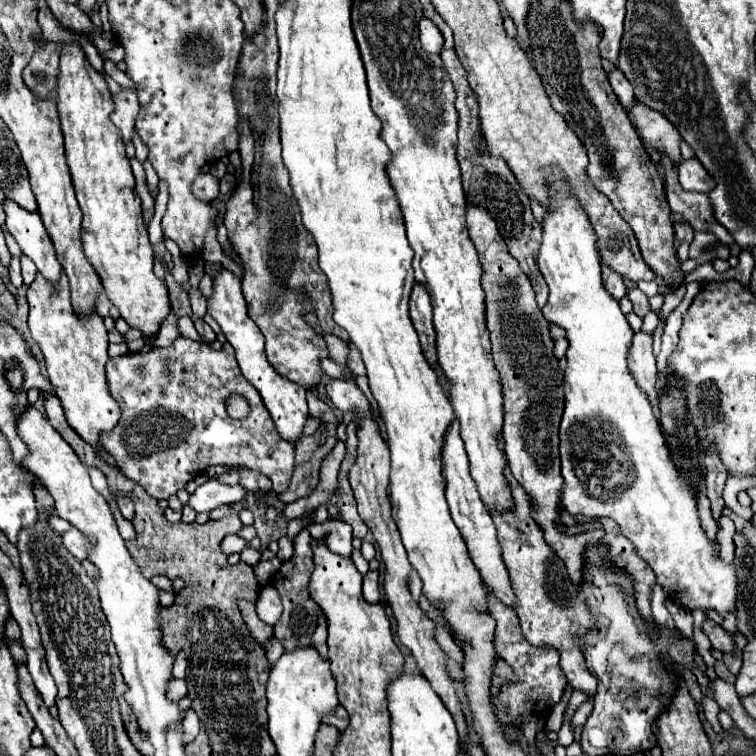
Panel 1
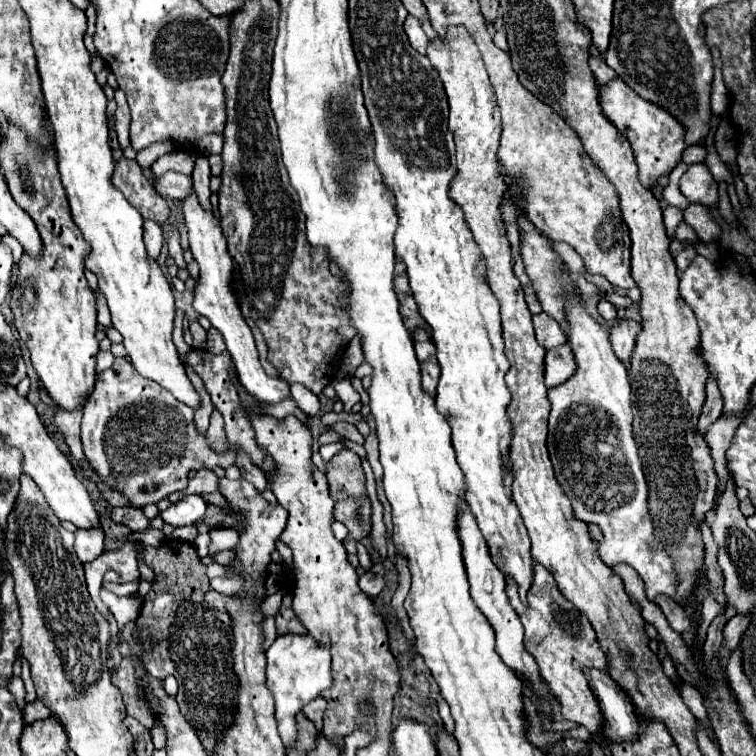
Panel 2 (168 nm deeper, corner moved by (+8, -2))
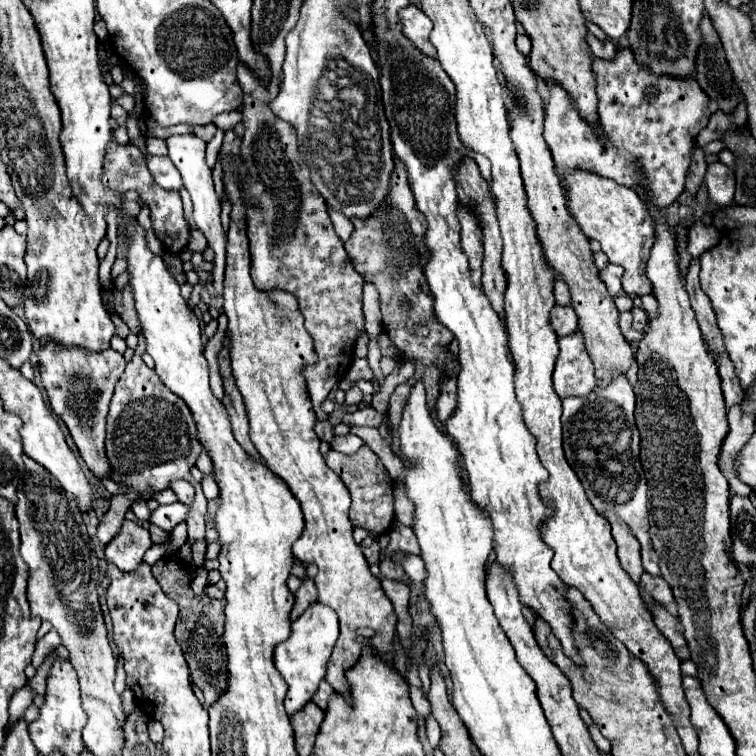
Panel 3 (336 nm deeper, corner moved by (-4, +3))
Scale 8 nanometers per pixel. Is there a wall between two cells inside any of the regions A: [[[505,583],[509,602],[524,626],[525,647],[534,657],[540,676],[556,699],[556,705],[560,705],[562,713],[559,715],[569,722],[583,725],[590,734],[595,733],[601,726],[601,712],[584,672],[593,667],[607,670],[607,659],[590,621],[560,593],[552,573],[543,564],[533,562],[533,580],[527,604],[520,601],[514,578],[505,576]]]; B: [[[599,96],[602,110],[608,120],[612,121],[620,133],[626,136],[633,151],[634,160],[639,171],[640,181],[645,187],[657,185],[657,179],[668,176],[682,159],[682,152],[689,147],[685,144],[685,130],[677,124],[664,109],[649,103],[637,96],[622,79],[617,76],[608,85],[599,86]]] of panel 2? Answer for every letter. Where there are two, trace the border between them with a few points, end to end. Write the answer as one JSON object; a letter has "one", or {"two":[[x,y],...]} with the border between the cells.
{"A":"one","B":"one"}

